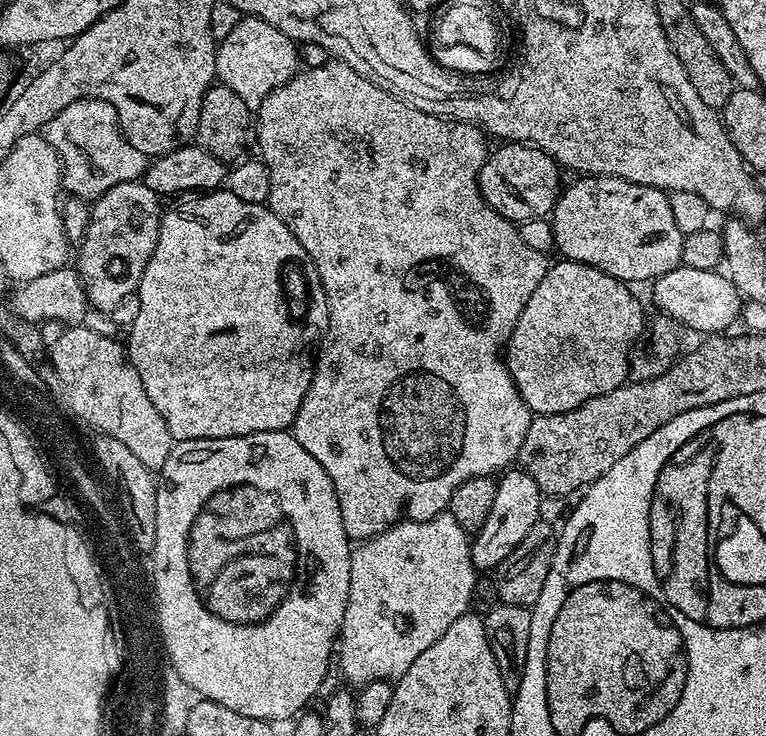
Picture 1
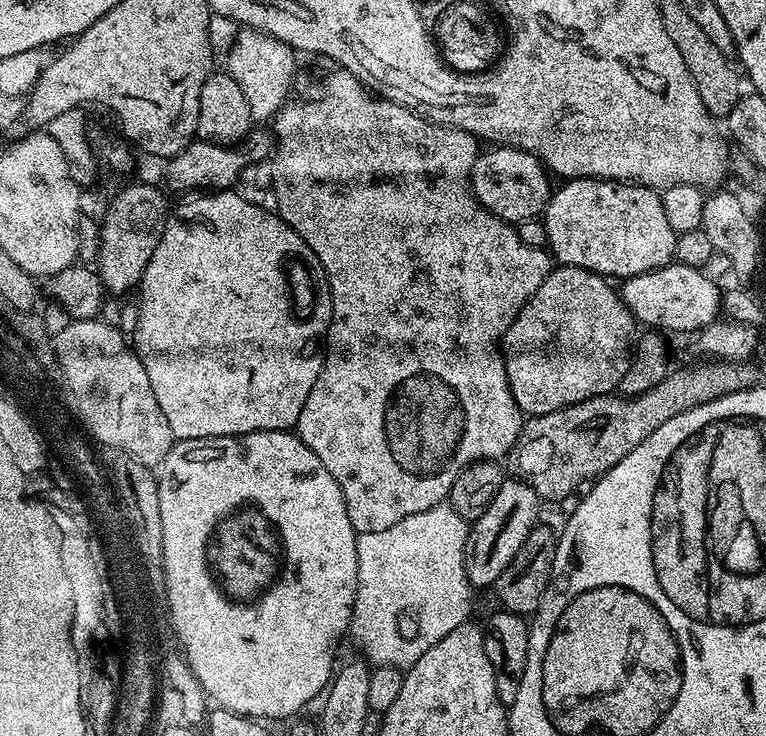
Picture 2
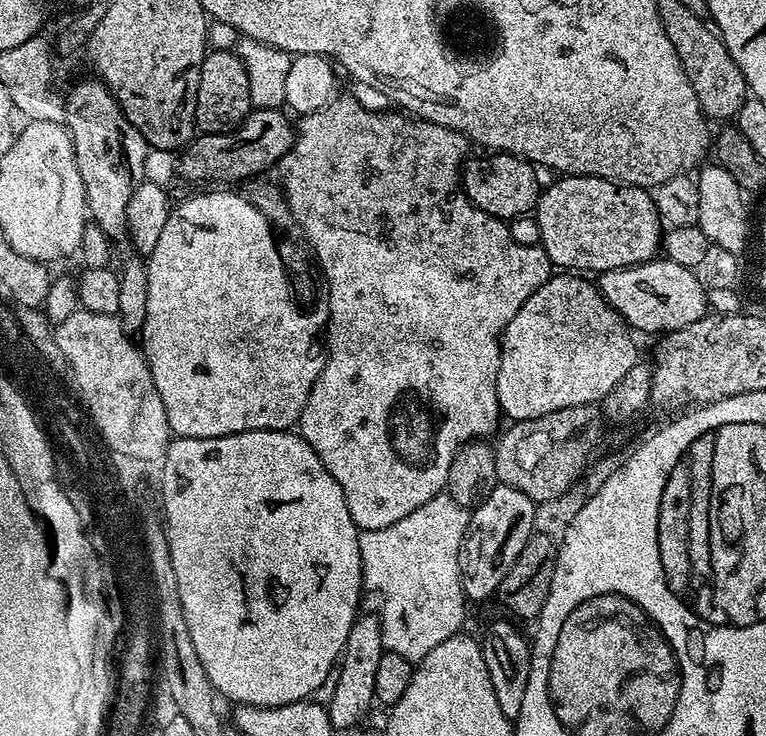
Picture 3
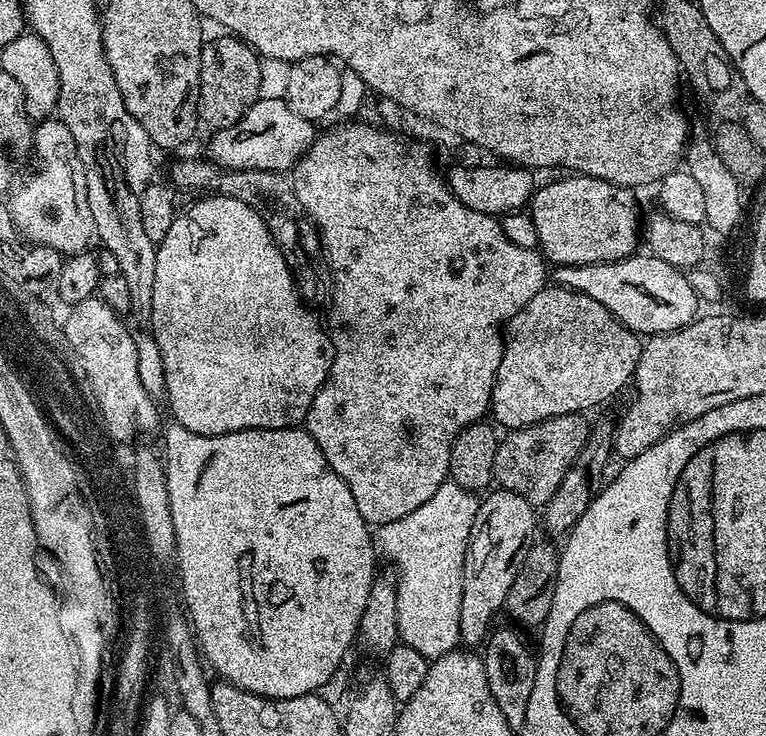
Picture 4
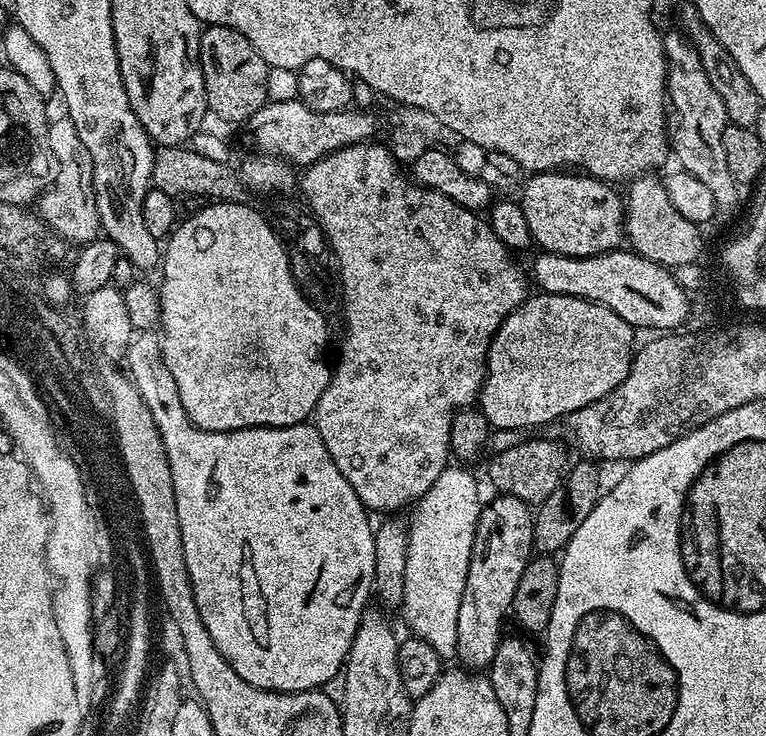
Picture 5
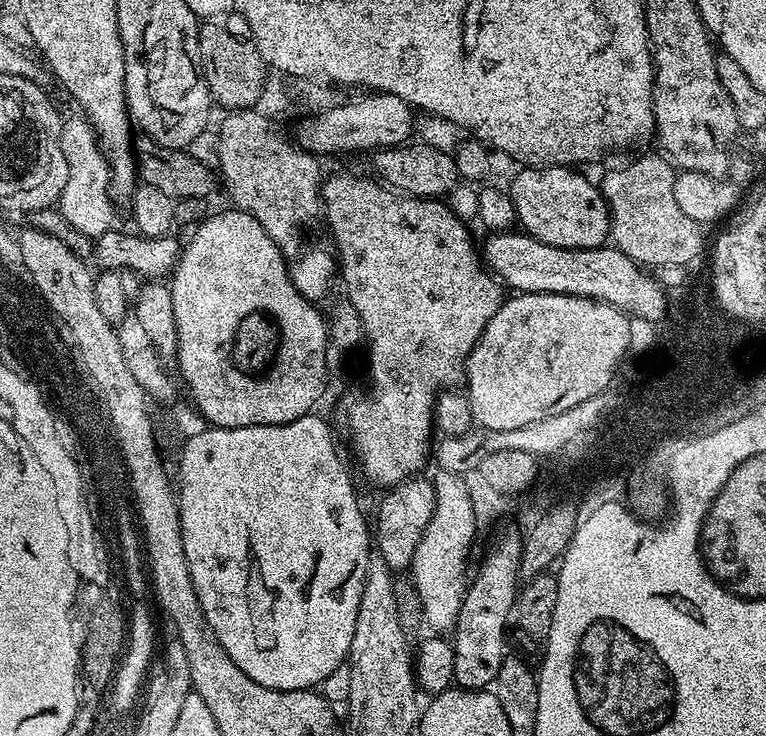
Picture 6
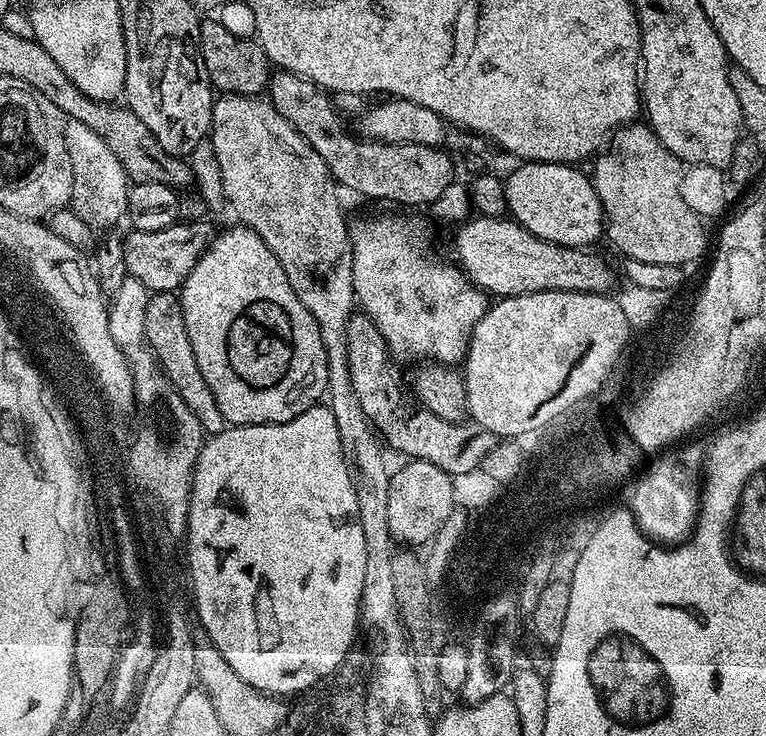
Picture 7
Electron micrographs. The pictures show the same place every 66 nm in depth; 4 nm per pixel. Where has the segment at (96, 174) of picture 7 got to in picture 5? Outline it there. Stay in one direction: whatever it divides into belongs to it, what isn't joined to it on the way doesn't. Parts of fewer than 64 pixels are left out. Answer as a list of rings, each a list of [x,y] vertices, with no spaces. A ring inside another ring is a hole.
[[[61,118],[53,119],[49,123],[48,141],[58,171],[55,173],[52,187],[38,201],[38,215],[57,237],[66,238],[77,246],[83,246],[97,239],[100,219],[94,202],[92,174],[86,170],[86,160],[82,155],[84,151],[82,138],[78,138],[78,130],[74,130],[71,120]]]

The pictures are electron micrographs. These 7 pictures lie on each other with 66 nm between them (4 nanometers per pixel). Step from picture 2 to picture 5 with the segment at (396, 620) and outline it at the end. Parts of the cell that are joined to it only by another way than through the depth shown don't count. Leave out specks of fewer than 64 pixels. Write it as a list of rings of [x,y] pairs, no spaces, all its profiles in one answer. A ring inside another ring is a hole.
[[[449,466],[434,478],[434,486],[415,505],[412,521],[407,521],[408,553],[406,554],[406,582],[402,613],[408,623],[408,632],[420,640],[430,642],[442,658],[456,655],[458,646],[458,606],[462,606],[462,590],[466,590],[466,574],[470,570],[472,547],[480,517],[482,499],[476,480],[464,468]]]

